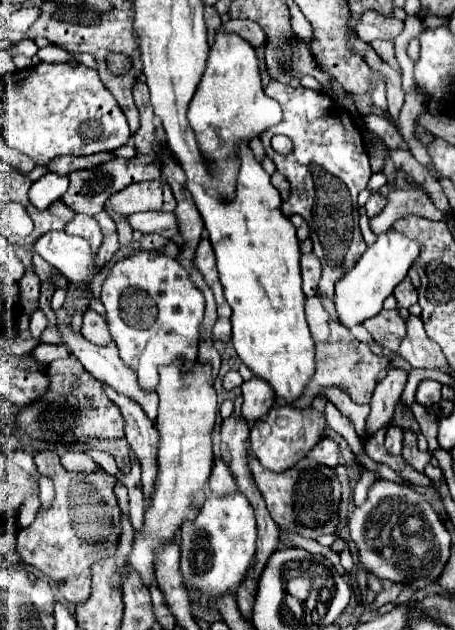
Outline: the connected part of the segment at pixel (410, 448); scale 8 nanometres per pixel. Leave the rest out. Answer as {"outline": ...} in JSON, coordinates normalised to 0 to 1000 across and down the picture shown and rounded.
{"outline":[[[886,683],[886,727],[921,749],[930,749],[934,737],[947,730],[938,717],[921,717],[916,711],[916,689],[908,683]]]}

